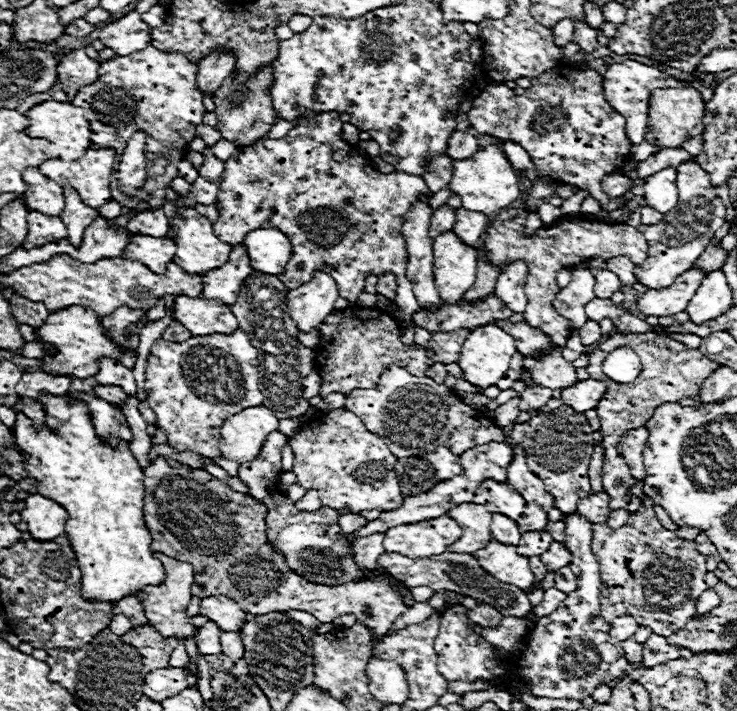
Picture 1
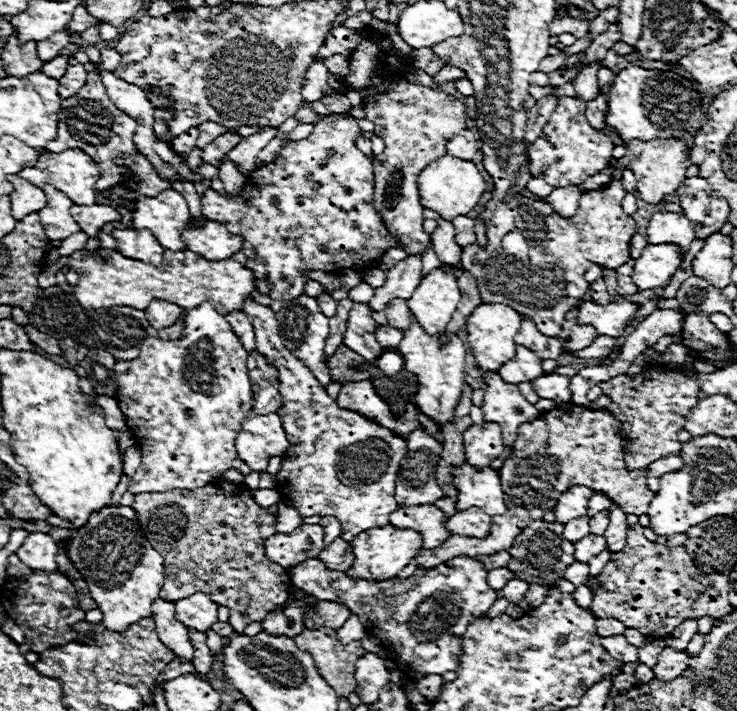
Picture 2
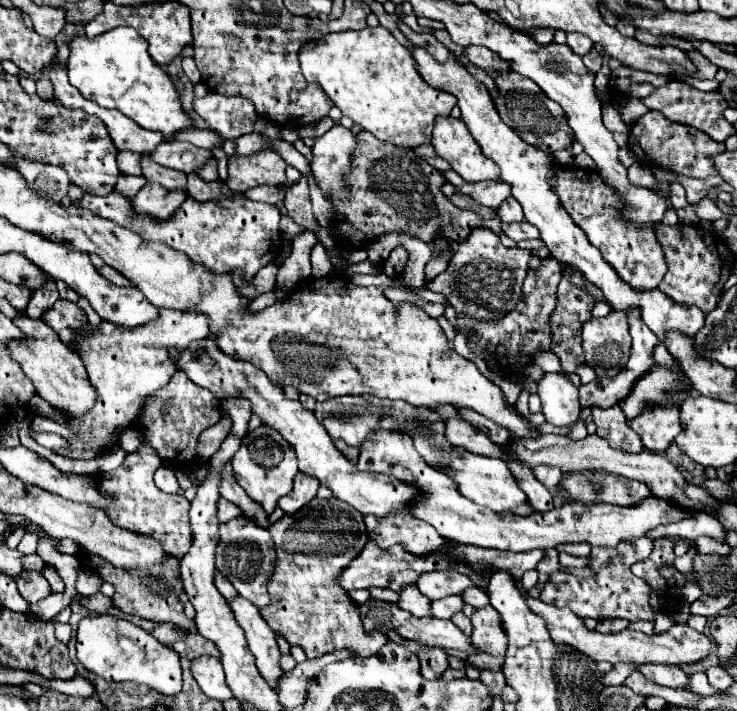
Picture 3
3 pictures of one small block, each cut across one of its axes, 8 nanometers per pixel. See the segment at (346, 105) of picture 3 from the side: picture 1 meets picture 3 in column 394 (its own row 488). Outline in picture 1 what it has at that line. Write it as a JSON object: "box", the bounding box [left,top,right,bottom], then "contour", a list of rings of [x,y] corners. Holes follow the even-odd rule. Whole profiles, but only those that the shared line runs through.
{"box":[14,394,166,604],"contour":[[[42,394],[38,400],[46,406],[48,428],[36,432],[32,428],[32,422],[24,418],[24,414],[18,414],[14,436],[18,446],[32,456],[32,460],[24,462],[24,468],[28,476],[40,482],[38,492],[68,508],[70,518],[66,524],[66,536],[72,540],[72,548],[78,556],[78,564],[82,570],[82,596],[96,602],[116,604],[124,596],[134,596],[148,584],[162,584],[166,578],[166,570],[150,550],[152,536],[144,522],[144,474],[128,446],[120,442],[120,448],[114,450],[108,444],[102,444],[94,434],[88,408],[84,404],[68,404],[66,396],[48,394]]]}

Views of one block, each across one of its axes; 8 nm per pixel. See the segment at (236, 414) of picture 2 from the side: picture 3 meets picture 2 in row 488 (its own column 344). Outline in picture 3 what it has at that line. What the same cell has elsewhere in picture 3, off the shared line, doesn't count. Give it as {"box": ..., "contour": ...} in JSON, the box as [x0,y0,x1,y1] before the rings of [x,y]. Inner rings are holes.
{"box":[312,126,356,196],"contour":[[[332,126],[312,146],[312,174],[322,192],[340,196],[346,194],[344,174],[350,170],[350,154],[356,148],[354,134],[344,126]]]}

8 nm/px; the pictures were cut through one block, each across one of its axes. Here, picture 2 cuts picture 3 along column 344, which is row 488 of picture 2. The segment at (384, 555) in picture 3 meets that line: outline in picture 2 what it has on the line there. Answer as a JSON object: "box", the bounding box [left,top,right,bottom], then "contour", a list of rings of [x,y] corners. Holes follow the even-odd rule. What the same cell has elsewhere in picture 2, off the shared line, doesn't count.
{"box":[554,486,592,524],"contour":[[[572,486],[568,488],[560,500],[556,502],[556,508],[554,508],[554,514],[556,514],[556,520],[566,524],[570,522],[572,518],[580,518],[588,512],[588,500],[592,498],[592,490],[586,488],[586,486]]]}

